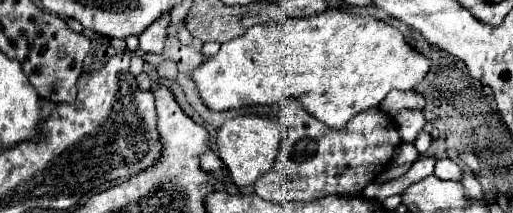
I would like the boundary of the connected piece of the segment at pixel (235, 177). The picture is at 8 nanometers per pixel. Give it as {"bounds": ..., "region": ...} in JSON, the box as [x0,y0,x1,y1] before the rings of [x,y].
{"bounds":[216,113,282,187],"region":[[[246,113],[246,115],[236,115],[236,117],[228,119],[218,129],[216,145],[218,145],[220,159],[224,161],[224,165],[230,171],[232,181],[238,187],[244,187],[244,185],[252,185],[258,177],[262,177],[264,173],[270,171],[272,161],[278,153],[280,139],[282,139],[282,127],[280,127],[280,123],[276,123],[274,117]]]}

